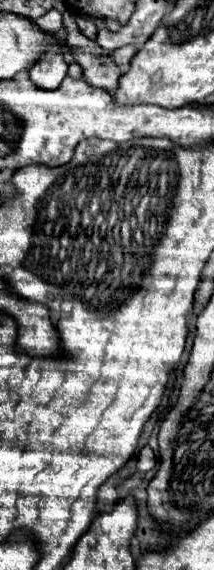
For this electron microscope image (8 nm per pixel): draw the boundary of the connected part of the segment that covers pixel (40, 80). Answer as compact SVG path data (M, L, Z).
M42 54L42 58L38 58L38 62L28 72L30 72L30 80L36 86L54 90L64 80L66 70L68 64L62 54Z

